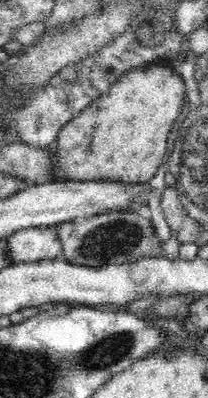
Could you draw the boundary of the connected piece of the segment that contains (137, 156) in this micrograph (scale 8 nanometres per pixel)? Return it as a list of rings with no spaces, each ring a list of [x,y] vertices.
[[[151,64],[145,69],[131,69],[61,129],[46,176],[49,181],[149,183],[165,158],[167,136],[185,97],[185,83],[177,68]]]

